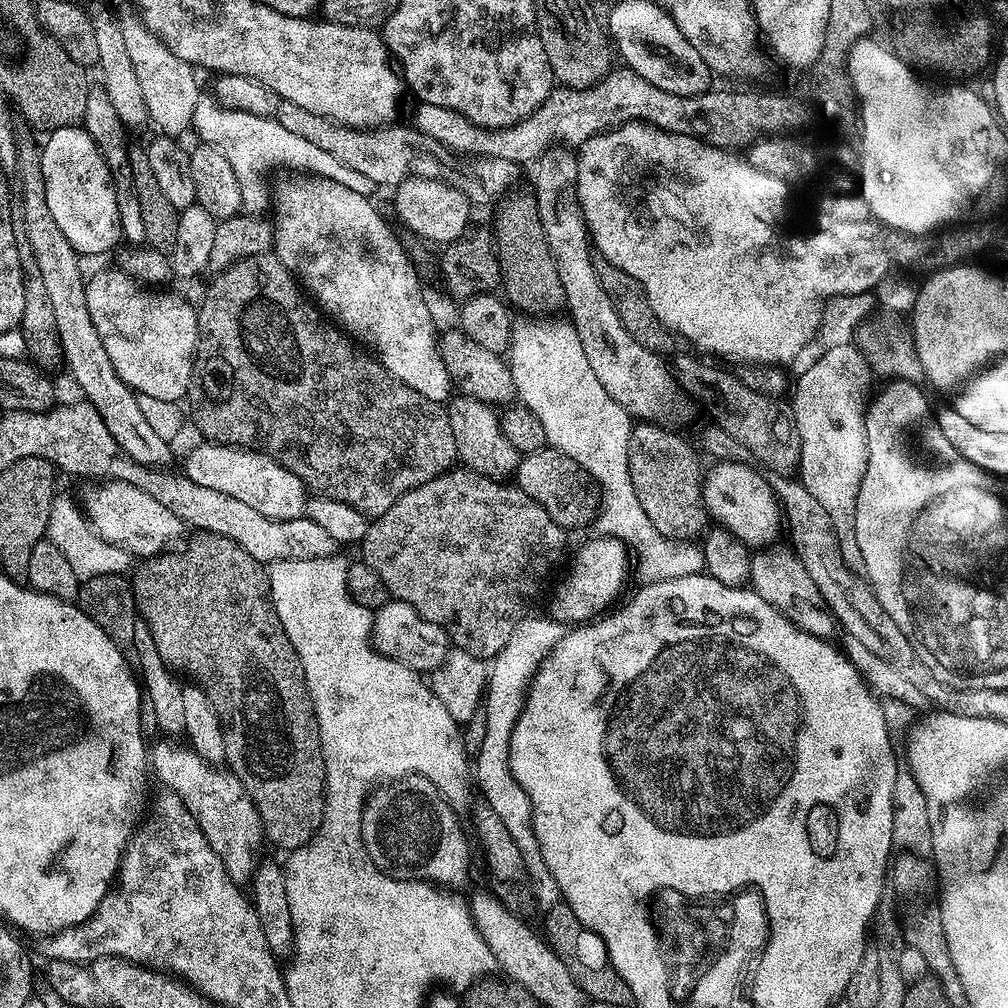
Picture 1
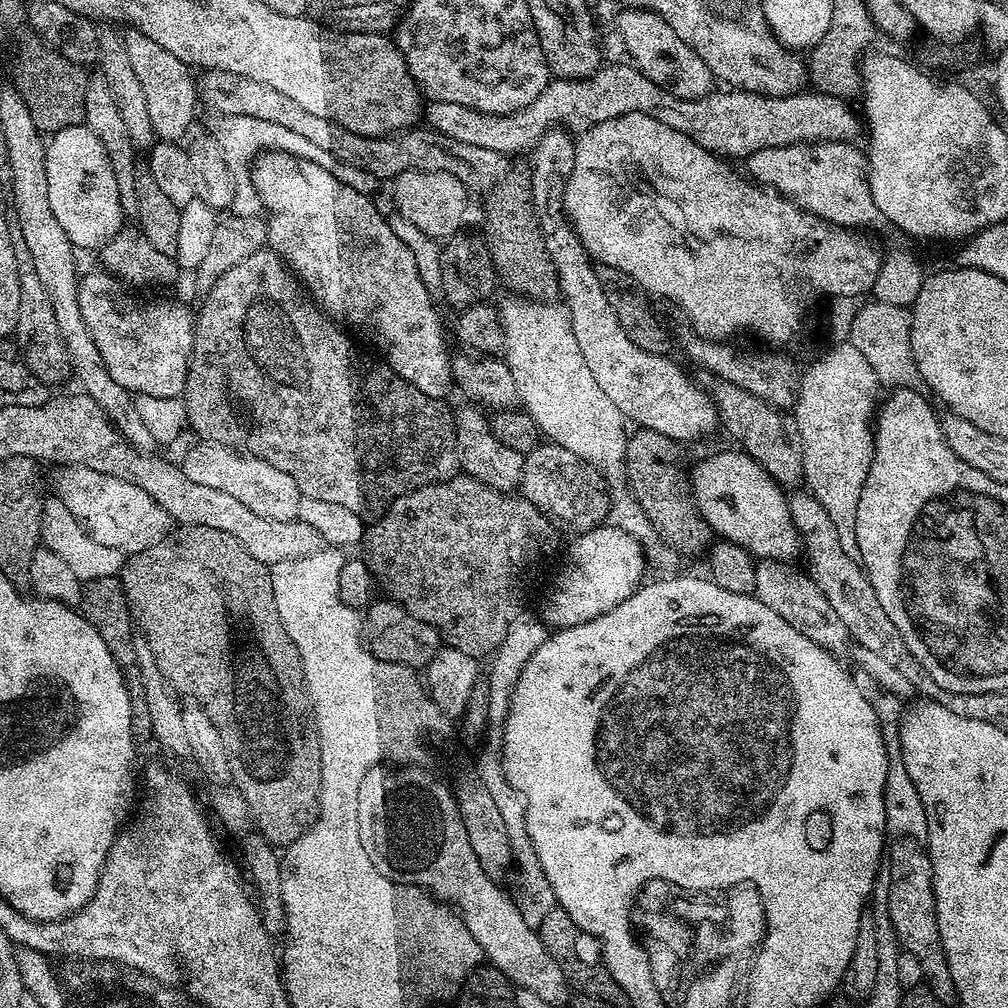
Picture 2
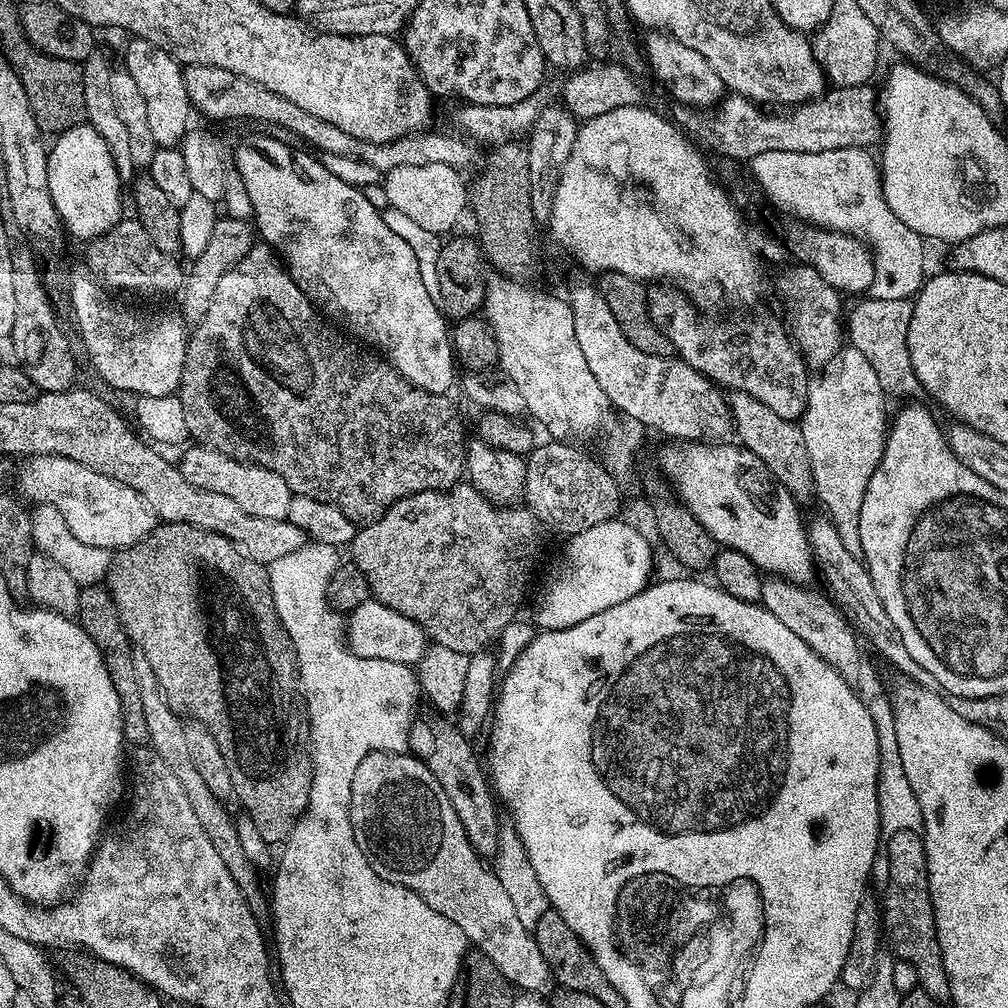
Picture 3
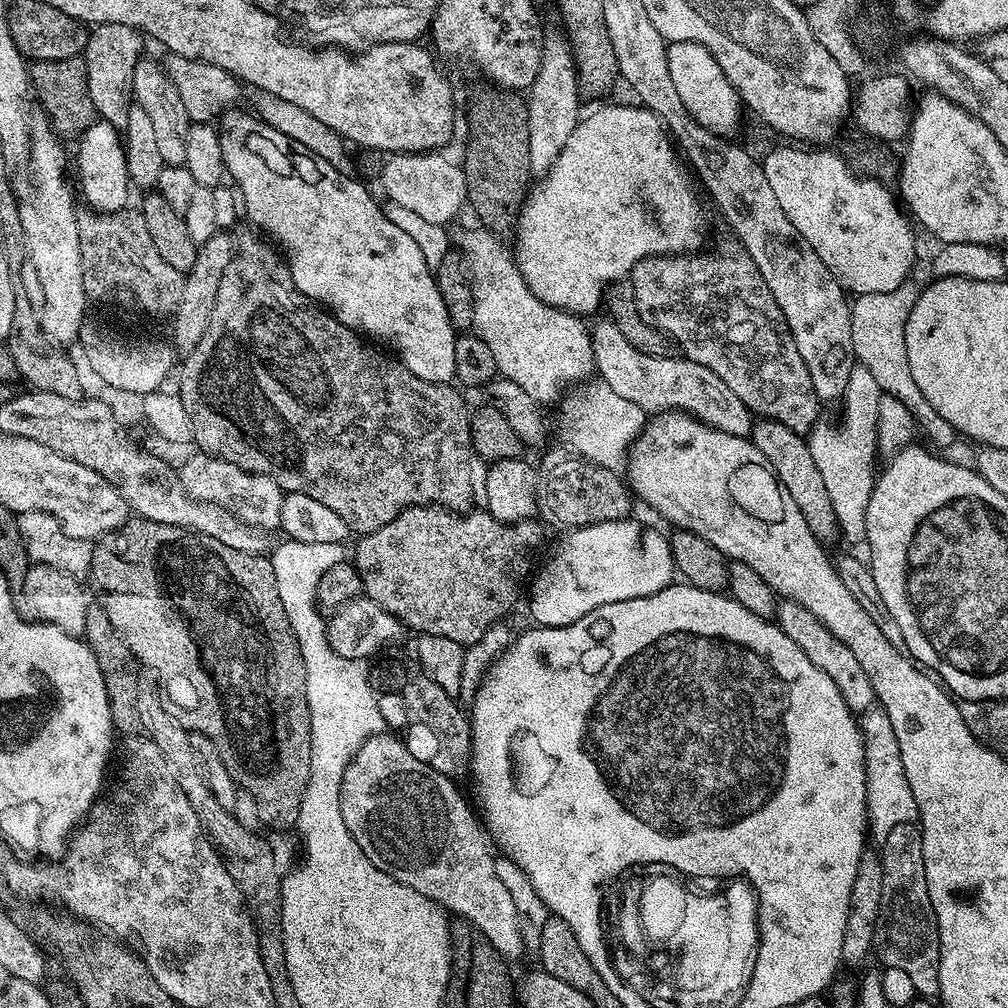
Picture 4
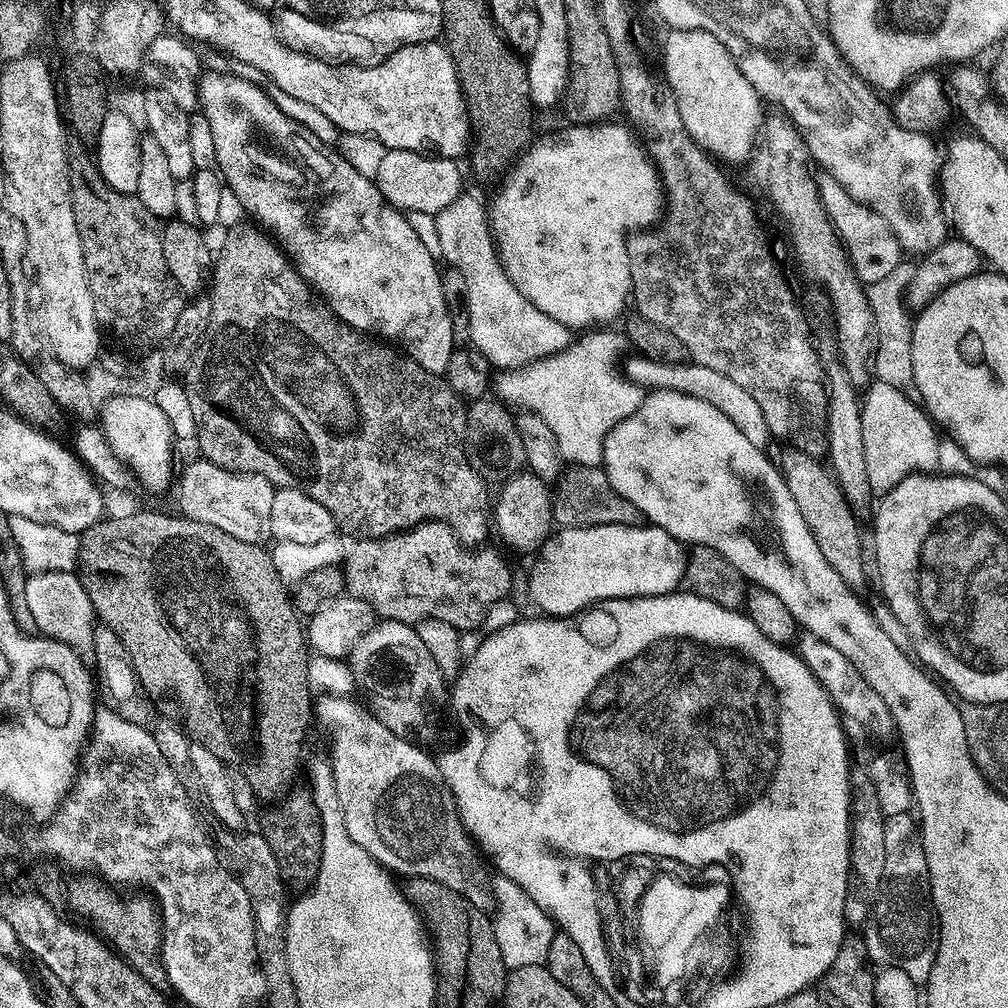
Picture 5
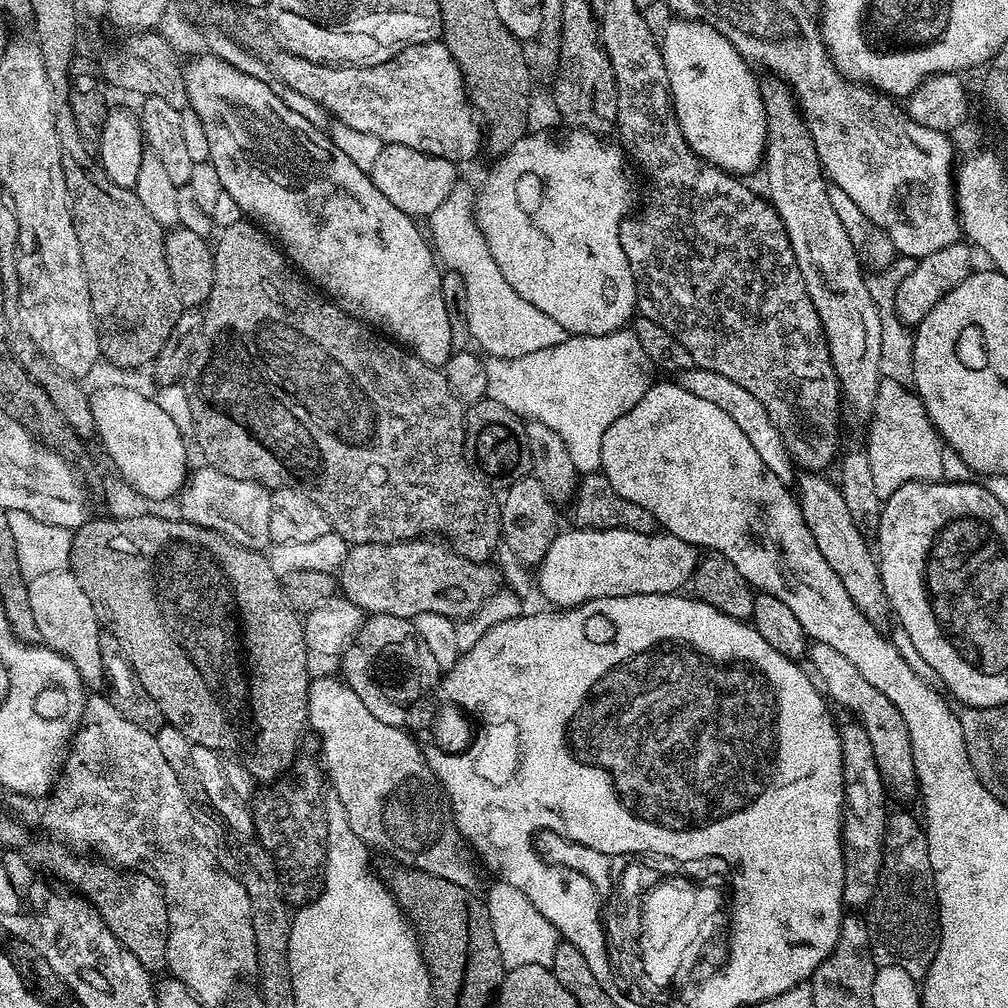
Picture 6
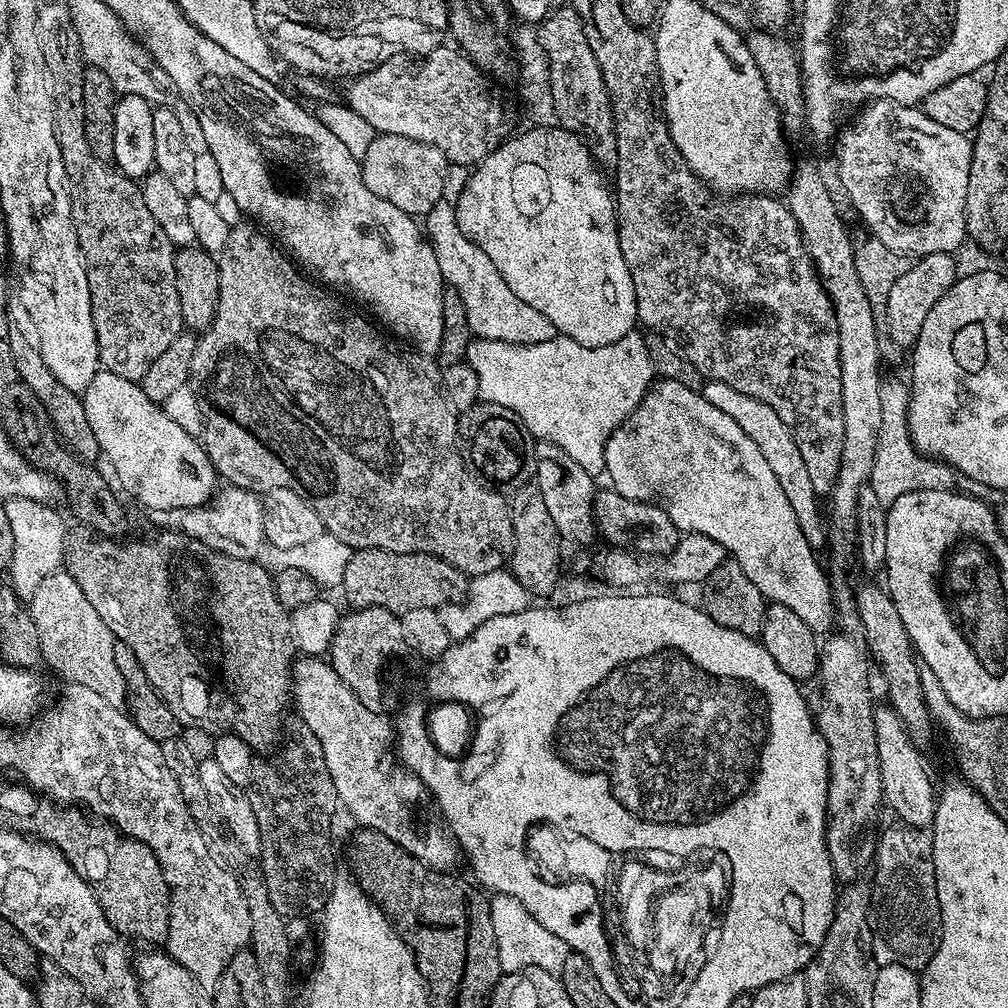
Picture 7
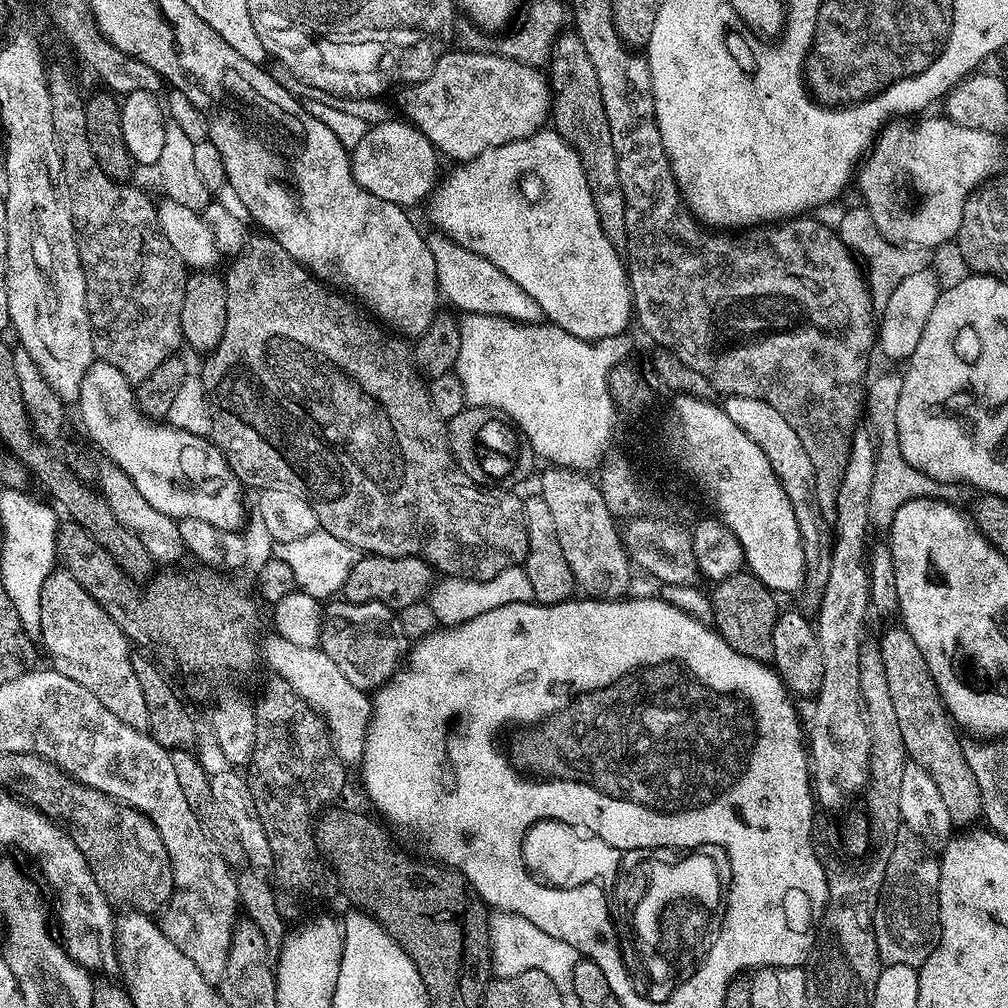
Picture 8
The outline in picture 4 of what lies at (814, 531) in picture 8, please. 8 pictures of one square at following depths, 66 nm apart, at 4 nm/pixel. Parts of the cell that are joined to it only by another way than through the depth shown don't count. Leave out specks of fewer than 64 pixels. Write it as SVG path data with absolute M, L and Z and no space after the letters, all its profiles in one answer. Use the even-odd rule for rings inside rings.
M603 318L590 328L592 337L592 363L595 371L600 372L599 379L614 394L626 398L626 402L634 402L645 414L687 413L704 425L745 438L751 437L754 423L752 409L746 407L742 398L714 374L714 370L706 370L706 366L698 366L698 362L689 360L683 355L674 358L650 358L650 354L642 354L642 350L634 350L626 338L622 338L622 330L614 326L611 318Z

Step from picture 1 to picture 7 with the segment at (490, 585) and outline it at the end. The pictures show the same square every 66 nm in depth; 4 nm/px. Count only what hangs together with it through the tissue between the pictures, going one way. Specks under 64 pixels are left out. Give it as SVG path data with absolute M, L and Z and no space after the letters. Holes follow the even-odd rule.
M362 548L353 551L342 581L344 596L353 609L381 608L397 614L423 608L440 609L444 604L455 604L464 599L469 577L459 572L450 562L425 552L398 554L390 550Z

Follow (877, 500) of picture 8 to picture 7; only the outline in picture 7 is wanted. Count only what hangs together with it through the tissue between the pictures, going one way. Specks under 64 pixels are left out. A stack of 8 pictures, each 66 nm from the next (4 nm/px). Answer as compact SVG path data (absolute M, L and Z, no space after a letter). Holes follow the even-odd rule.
M881 379L880 397L882 398L882 426L878 434L870 486L884 505L890 506L895 500L902 498L902 494L910 494L910 490L950 490L980 500L984 504L999 506L1005 503L1005 489L986 486L986 482L957 472L943 460L926 456L913 446L912 435L908 429L908 403L912 393L905 381L903 384L900 380Z

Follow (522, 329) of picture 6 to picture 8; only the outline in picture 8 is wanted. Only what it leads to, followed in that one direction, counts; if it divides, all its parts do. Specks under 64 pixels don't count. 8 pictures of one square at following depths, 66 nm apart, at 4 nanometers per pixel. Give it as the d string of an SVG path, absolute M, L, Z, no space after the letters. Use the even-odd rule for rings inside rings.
M439 230L427 233L426 239L430 246L430 254L434 254L434 270L438 278L440 295L445 301L449 300L453 309L474 316L498 316L518 324L539 324L545 319L543 310L498 266L494 266L486 258L458 246Z

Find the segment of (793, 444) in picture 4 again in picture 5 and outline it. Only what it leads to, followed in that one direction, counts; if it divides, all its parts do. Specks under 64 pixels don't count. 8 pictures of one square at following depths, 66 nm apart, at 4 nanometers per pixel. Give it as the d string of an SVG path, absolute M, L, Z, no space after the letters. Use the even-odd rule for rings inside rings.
M784 446L781 449L778 467L786 482L786 490L790 490L802 519L806 522L806 526L810 526L810 534L814 534L818 550L822 550L826 562L830 562L833 570L853 590L859 589L859 584L864 580L864 548L860 545L860 528L856 525L856 518L852 514L853 507L837 477L827 467L824 469L817 457L791 446Z

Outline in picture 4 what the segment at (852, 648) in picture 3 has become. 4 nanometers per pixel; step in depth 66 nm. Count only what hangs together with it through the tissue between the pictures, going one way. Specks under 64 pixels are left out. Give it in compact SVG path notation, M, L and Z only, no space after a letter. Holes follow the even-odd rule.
M781 599L776 605L774 620L780 625L786 638L790 638L790 642L798 642L802 654L806 654L806 658L810 658L810 662L814 662L818 670L822 670L833 679L838 686L839 693L842 694L843 701L853 713L859 714L873 707L875 703L873 687L870 686L866 672L859 665L858 658L854 658L850 646L846 646L846 642L840 642L826 626L822 626L822 622L818 622L818 618L814 618L814 614L806 610L806 606L793 600Z

